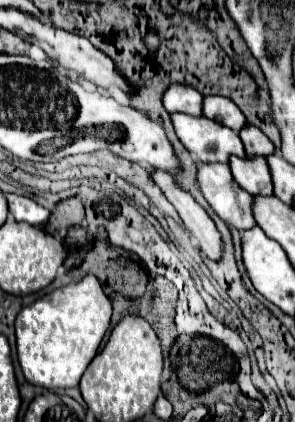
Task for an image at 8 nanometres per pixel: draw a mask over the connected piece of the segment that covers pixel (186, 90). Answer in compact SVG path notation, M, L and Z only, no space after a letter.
M172 83L166 87L162 95L164 109L168 113L188 113L188 115L202 115L200 113L200 103L202 103L202 93L198 93L190 85L180 85Z

